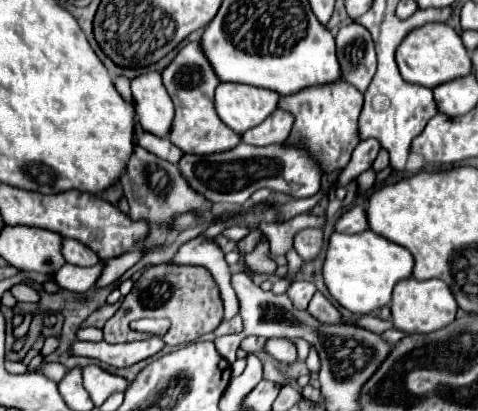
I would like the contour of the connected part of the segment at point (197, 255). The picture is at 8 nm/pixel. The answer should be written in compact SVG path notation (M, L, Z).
M204 236L192 238L186 244L180 246L180 250L176 252L174 264L192 264L192 266L202 266L206 268L222 294L222 302L224 302L224 320L230 320L232 316L238 314L238 300L236 300L236 292L230 284L230 276L232 270L224 260L224 252L220 250L220 246Z

